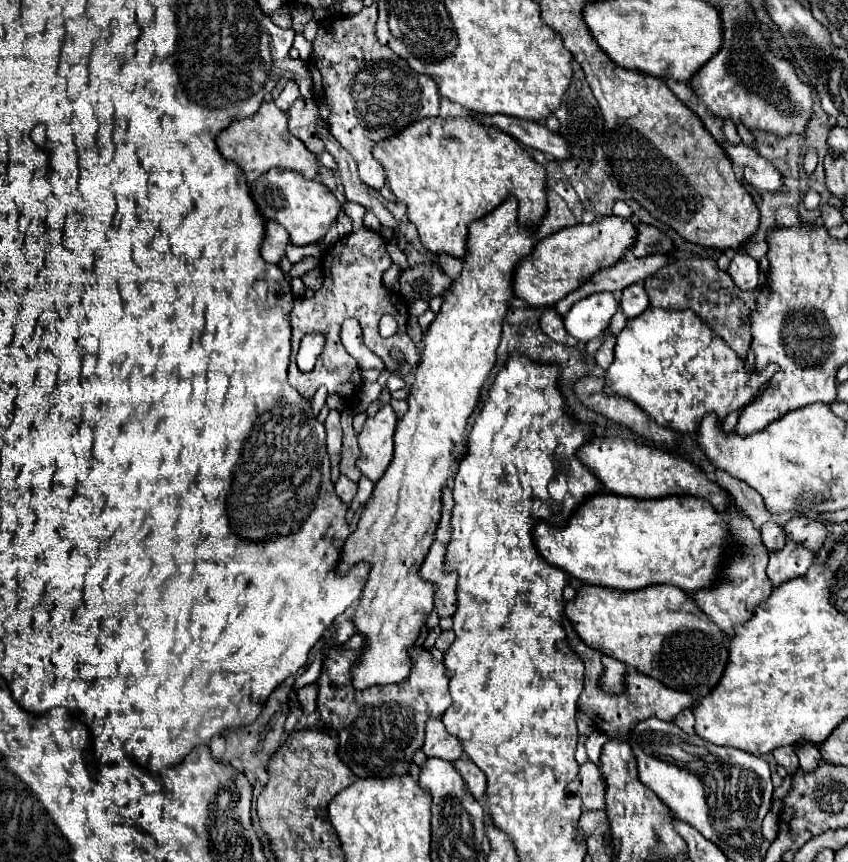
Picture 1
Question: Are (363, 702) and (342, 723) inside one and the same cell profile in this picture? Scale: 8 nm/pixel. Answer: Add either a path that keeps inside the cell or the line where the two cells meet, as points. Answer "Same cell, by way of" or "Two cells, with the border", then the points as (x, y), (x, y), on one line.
Same cell, by way of (354, 714)

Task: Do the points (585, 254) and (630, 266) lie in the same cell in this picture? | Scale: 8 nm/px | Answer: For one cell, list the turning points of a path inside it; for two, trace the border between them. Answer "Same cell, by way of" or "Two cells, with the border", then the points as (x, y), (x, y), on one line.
Two cells, with the border (558, 302), (572, 292), (572, 290), (579, 288), (584, 282), (587, 282), (598, 270), (608, 269), (620, 260), (623, 260), (625, 255), (628, 254)

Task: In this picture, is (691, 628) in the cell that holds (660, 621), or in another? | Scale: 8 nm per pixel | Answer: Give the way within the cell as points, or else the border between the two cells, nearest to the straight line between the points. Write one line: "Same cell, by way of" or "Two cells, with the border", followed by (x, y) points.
Same cell, by way of (678, 619)

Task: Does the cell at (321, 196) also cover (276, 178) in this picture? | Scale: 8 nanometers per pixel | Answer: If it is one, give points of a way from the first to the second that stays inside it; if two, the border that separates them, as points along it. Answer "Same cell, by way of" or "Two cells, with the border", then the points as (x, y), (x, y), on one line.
Same cell, by way of (316, 188)

